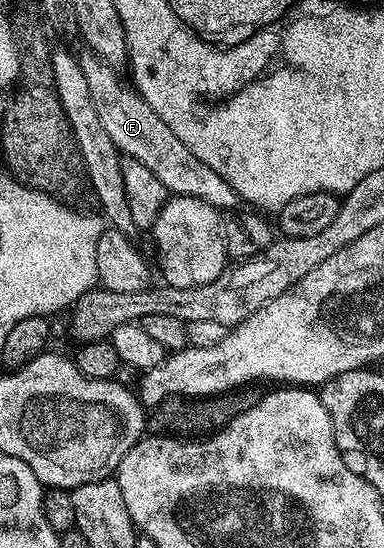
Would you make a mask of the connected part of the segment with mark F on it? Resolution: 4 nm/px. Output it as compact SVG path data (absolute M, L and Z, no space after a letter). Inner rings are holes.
M81 53L78 60L82 75L86 75L86 84L90 87L90 99L94 99L94 107L98 110L98 120L121 155L143 163L162 182L162 187L168 189L169 194L202 199L202 203L218 211L232 211L239 206L236 204L241 204L242 198L232 185L222 179L218 171L206 167L198 155L189 151L186 143L182 143L182 139L178 139L178 135L174 135L174 131L170 131L170 127L158 119L154 107L150 107L150 103L146 103L146 99L142 99L131 84L124 83L113 66L100 61L93 53Z

